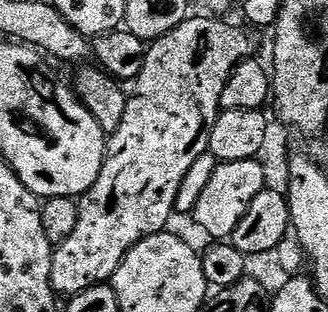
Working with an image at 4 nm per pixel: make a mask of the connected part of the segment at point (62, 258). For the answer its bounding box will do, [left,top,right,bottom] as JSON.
[50,17,254,296]

